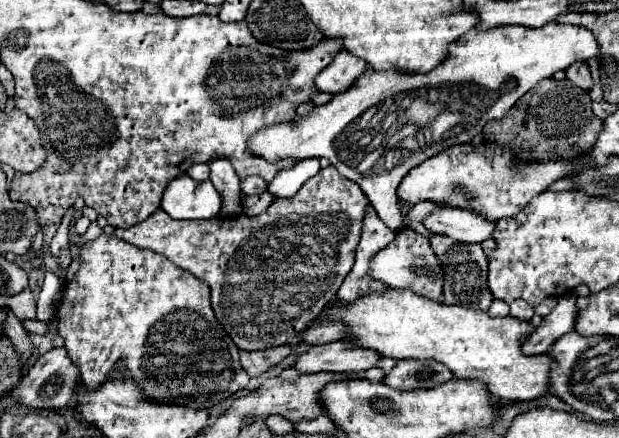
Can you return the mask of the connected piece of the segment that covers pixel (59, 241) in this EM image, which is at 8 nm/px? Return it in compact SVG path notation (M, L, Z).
M64 217L62 225L58 227L58 231L56 231L56 235L54 235L52 243L50 243L50 253L56 257L60 253L60 249L64 249L68 245L70 245L70 241L68 241L68 219Z

